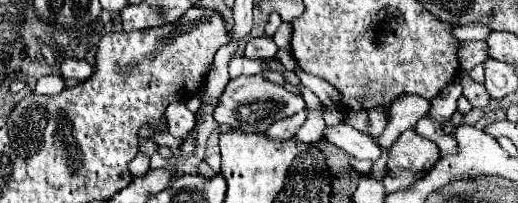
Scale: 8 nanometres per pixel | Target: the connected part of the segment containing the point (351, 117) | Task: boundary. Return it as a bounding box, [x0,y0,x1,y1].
[346,111,369,130]

